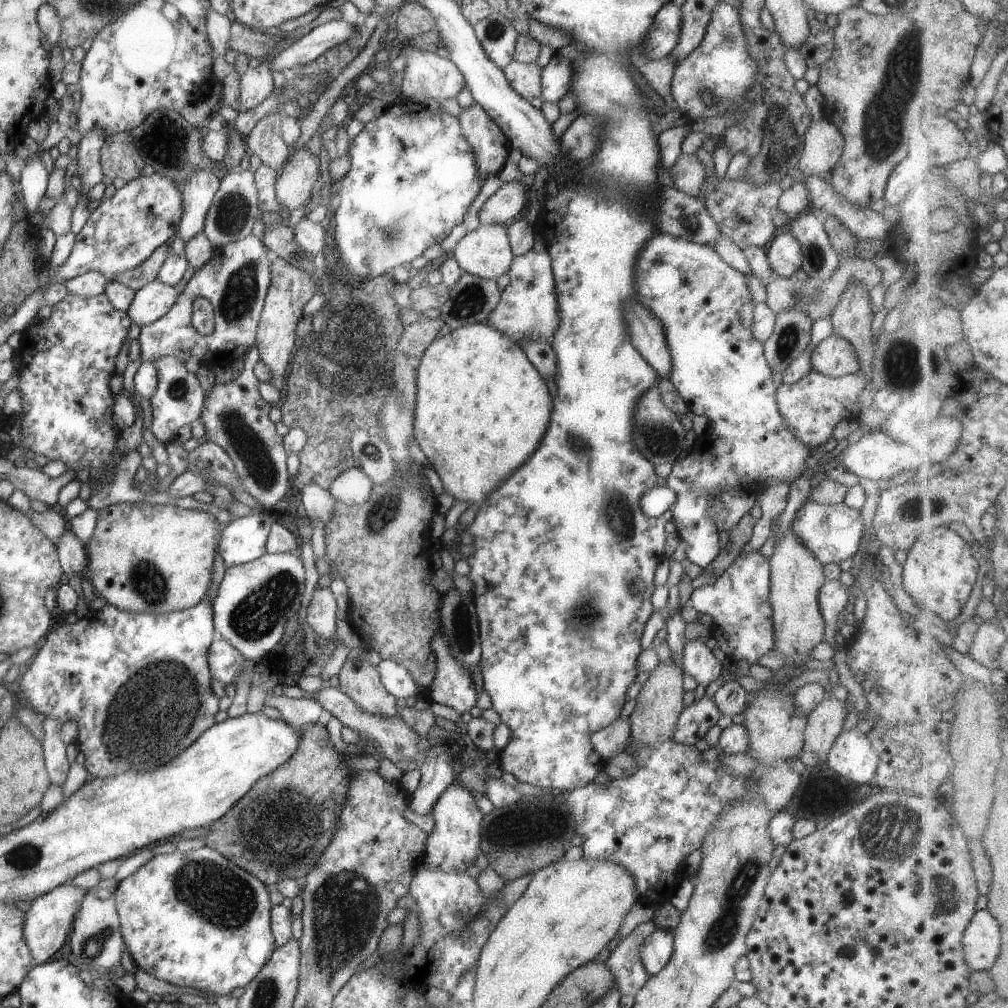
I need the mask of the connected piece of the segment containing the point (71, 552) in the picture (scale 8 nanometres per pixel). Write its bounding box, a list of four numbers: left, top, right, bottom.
[54,530,87,577]

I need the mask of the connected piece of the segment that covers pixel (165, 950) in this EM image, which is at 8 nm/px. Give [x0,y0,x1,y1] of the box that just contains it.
[114,847,276,1001]

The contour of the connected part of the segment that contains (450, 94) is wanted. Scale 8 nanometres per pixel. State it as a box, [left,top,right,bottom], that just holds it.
[394,39,465,104]

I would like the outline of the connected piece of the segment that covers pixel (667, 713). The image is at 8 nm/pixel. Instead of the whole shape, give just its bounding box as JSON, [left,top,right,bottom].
[628,657,683,747]

